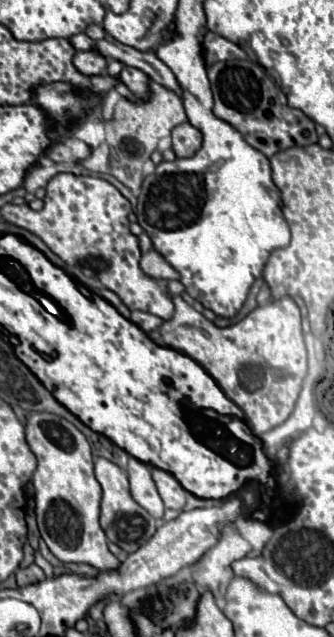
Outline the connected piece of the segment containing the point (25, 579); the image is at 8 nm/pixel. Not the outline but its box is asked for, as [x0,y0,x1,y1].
[16,563,46,587]

